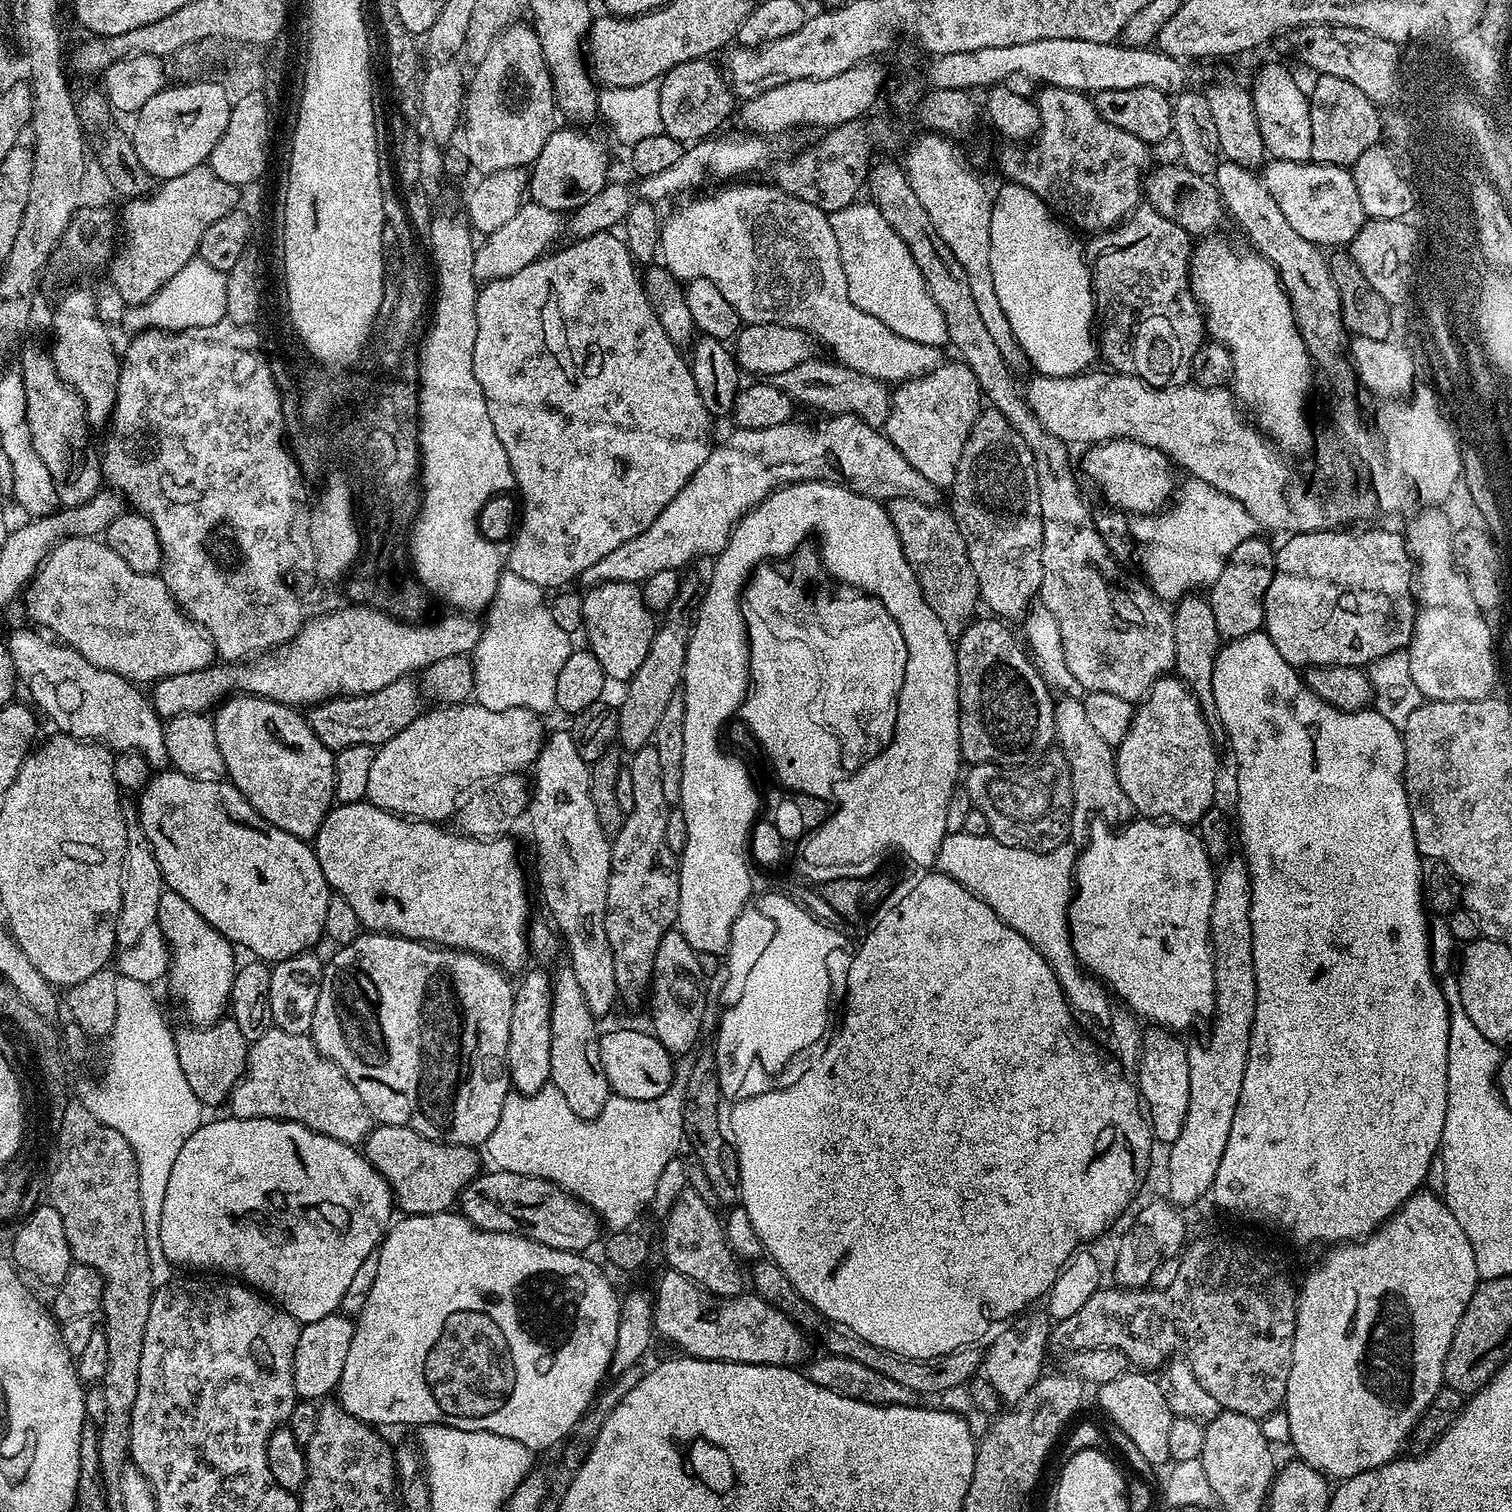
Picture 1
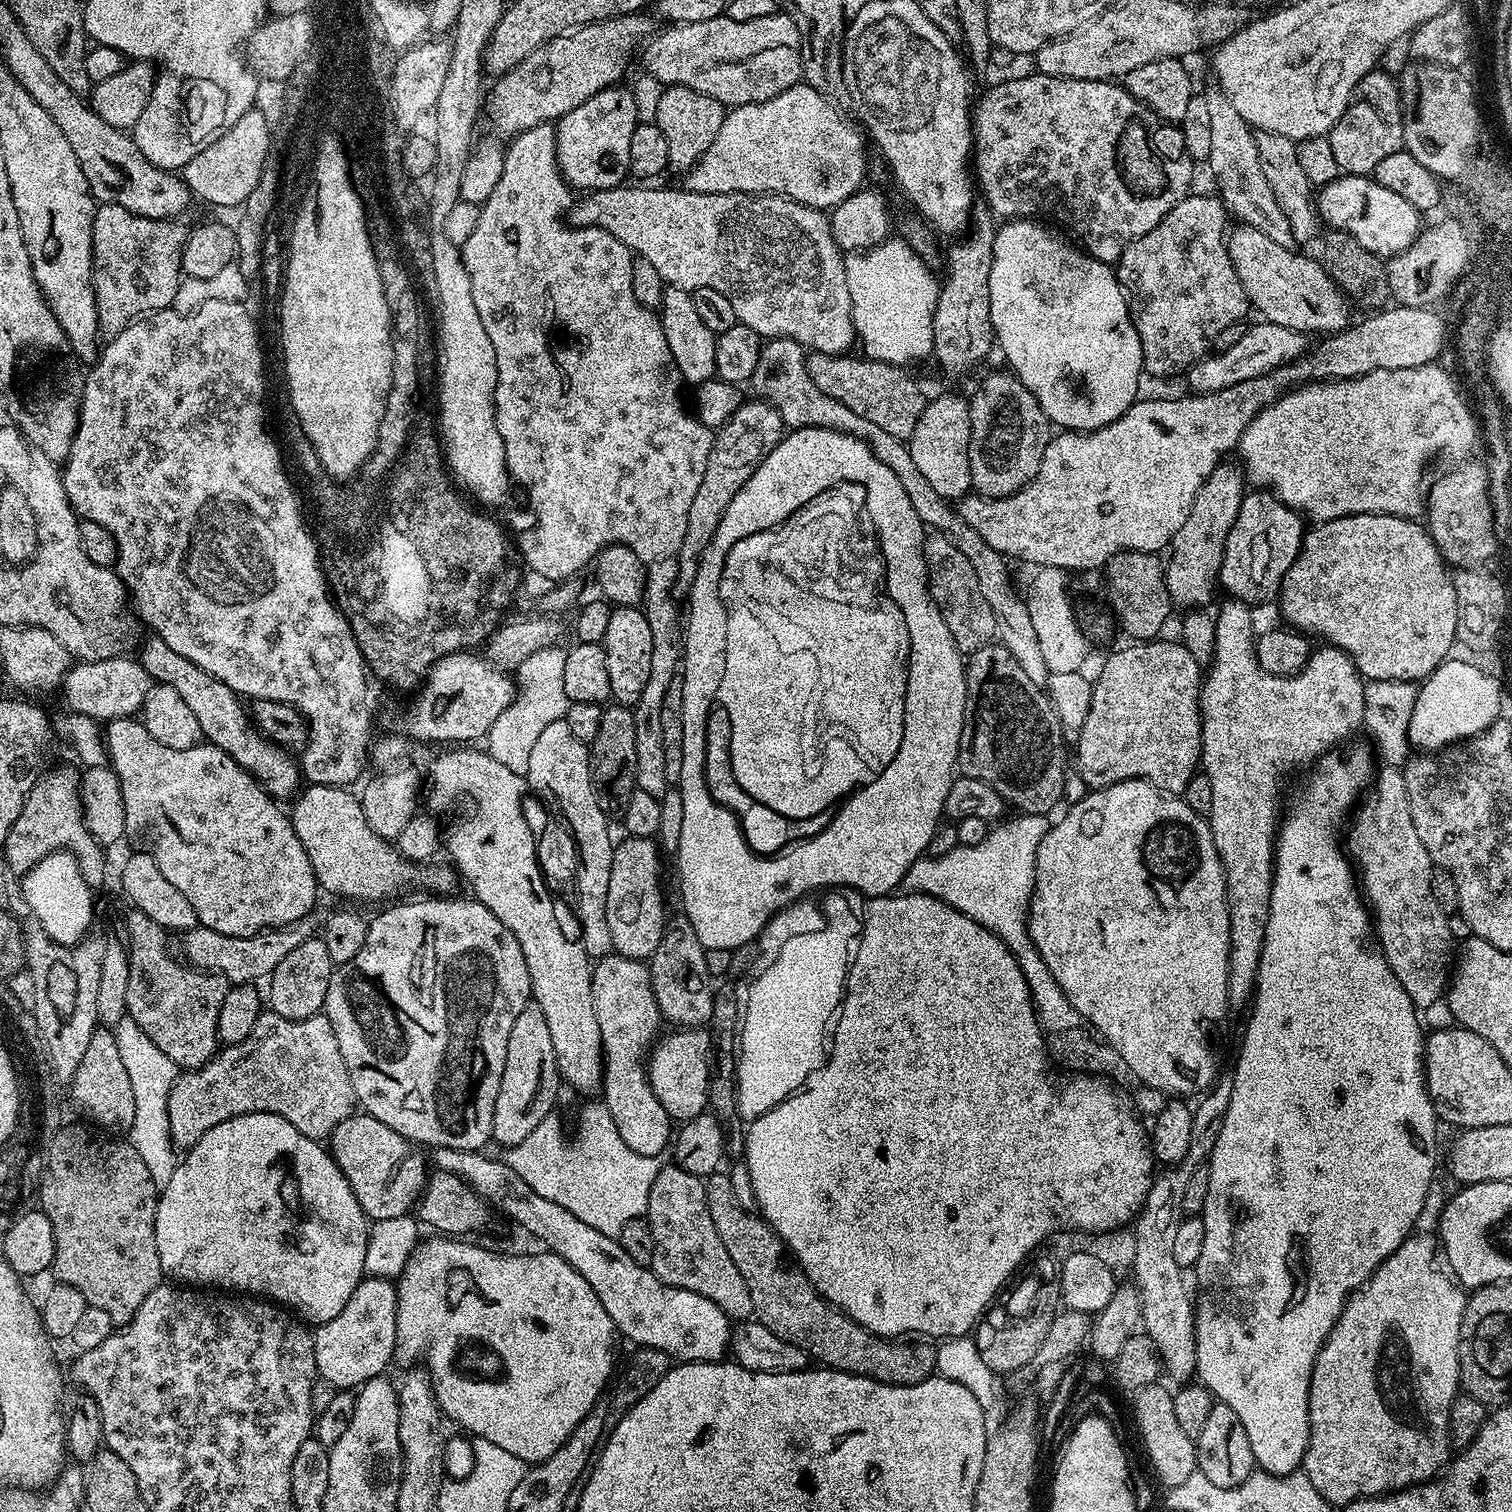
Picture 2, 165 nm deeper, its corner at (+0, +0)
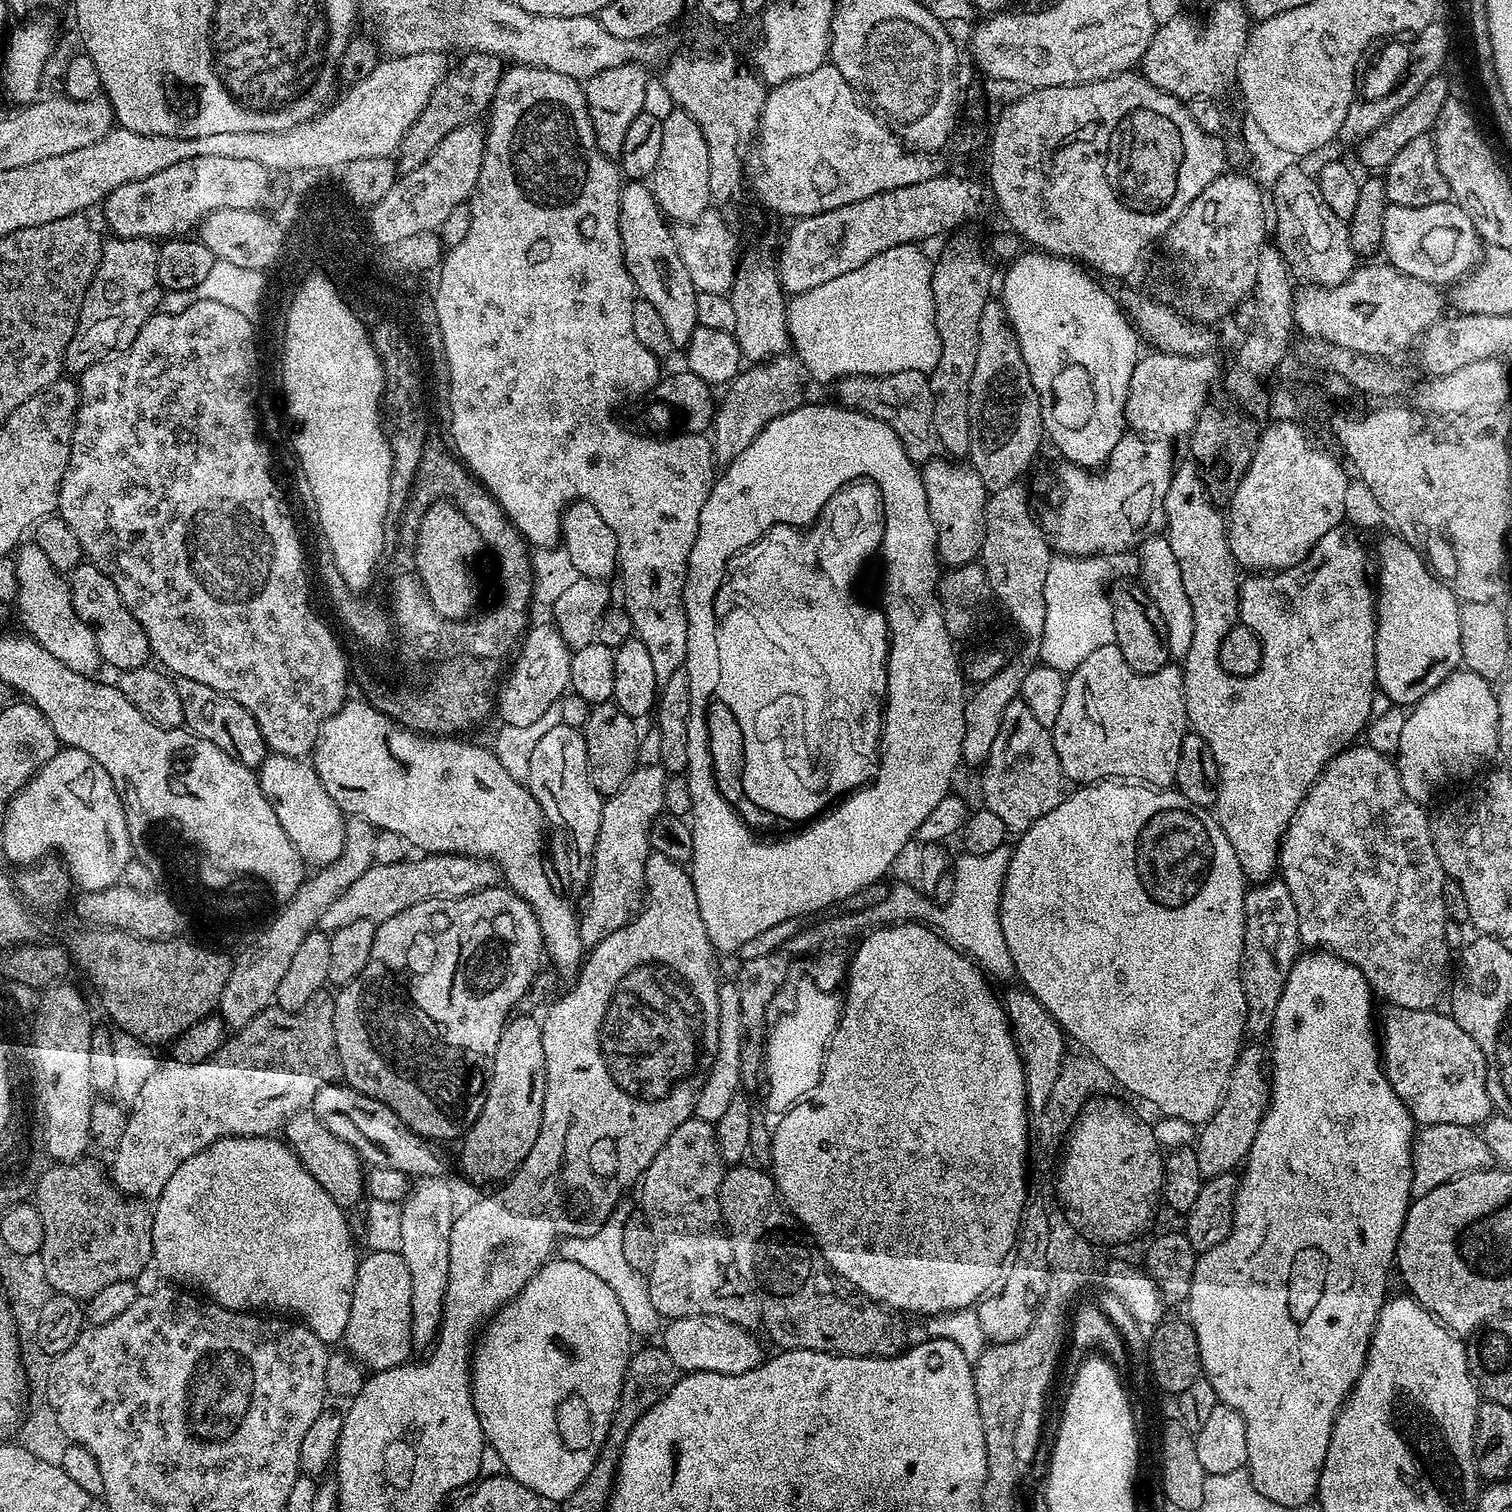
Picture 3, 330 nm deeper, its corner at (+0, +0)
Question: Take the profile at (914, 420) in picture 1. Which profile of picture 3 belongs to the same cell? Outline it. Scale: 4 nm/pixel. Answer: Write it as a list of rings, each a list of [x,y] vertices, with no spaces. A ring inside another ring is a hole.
[[[933,458],[923,465],[920,477],[926,486],[926,502],[930,506],[930,518],[934,522],[938,541],[938,560],[948,568],[971,564],[979,557],[984,541],[984,515],[990,495],[988,487],[978,478],[978,474],[967,463],[952,458]]]

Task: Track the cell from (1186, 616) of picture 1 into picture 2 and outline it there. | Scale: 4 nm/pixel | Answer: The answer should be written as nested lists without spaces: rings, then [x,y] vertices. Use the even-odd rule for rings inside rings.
[[[1217,464],[1206,482],[1202,482],[1194,498],[1194,506],[1190,506],[1190,514],[1186,514],[1186,522],[1182,522],[1182,530],[1178,530],[1172,539],[1172,557],[1166,560],[1164,578],[1165,590],[1177,609],[1196,610],[1208,606],[1212,590],[1217,589],[1226,538],[1230,534],[1230,526],[1234,526],[1234,518],[1238,518],[1238,510],[1246,495],[1246,477],[1233,464]]]

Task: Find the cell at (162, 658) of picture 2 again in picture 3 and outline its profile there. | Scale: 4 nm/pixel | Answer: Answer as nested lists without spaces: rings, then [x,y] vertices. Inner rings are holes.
[[[81,562],[70,573],[68,589],[74,610],[86,626],[94,634],[94,642],[98,642],[100,659],[120,672],[129,672],[135,668],[143,668],[152,656],[152,647],[132,611],[128,609],[126,601],[118,594],[118,586],[108,577],[103,568],[92,562]]]

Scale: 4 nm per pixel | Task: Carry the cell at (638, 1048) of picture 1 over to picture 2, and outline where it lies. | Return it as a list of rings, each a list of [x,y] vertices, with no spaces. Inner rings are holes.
[[[689,1027],[676,1030],[673,1036],[661,1035],[652,1045],[646,1067],[648,1084],[654,1090],[662,1110],[673,1121],[683,1122],[700,1116],[709,1107],[708,1082],[710,1079],[710,1061],[712,1058],[712,1034],[707,1027]]]

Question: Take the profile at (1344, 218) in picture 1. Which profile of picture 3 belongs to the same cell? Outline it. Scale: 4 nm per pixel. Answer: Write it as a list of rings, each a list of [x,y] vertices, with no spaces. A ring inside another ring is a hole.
[[[1451,199],[1443,200],[1442,202],[1434,202],[1430,206],[1402,206],[1401,204],[1389,204],[1387,210],[1384,212],[1384,246],[1382,249],[1387,263],[1391,264],[1393,268],[1402,270],[1406,274],[1410,274],[1410,278],[1422,278],[1422,282],[1430,282],[1437,286],[1455,285],[1457,282],[1464,279],[1465,276],[1471,273],[1472,269],[1476,267],[1482,260],[1482,241],[1480,235],[1476,233],[1475,226],[1470,222],[1470,218],[1466,214],[1466,210],[1462,210],[1459,204],[1453,202]]]

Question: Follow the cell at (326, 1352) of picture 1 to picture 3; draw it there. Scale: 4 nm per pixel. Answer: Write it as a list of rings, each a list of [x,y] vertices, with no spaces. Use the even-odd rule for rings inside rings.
[[[373,1252],[361,1259],[356,1266],[356,1281],[350,1302],[350,1322],[346,1322],[343,1347],[359,1365],[372,1372],[396,1368],[405,1363],[414,1352],[412,1342],[412,1319],[410,1318],[410,1270],[399,1252]]]

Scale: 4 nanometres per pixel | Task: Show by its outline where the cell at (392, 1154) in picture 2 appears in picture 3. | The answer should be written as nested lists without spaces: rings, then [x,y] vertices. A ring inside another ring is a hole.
[[[311,1110],[295,1112],[284,1123],[282,1139],[288,1149],[302,1162],[302,1166],[306,1166],[306,1170],[310,1170],[310,1174],[314,1174],[314,1182],[318,1182],[318,1186],[322,1186],[322,1190],[326,1190],[326,1194],[330,1194],[330,1198],[334,1198],[334,1202],[339,1208],[352,1210],[351,1208],[360,1199],[362,1199],[361,1201],[365,1199],[366,1165],[364,1161],[350,1145],[342,1142],[342,1138],[330,1134],[330,1130],[326,1130],[326,1126],[322,1126],[322,1122],[318,1122],[318,1118]]]

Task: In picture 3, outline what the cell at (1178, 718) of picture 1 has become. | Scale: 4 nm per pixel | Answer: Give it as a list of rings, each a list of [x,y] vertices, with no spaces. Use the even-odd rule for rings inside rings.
[[[1116,643],[1102,646],[1102,650],[1094,650],[1094,654],[1086,657],[1086,662],[1079,664],[1067,677],[1061,710],[1050,731],[1058,762],[1062,762],[1062,770],[1068,775],[1069,781],[1127,778],[1161,790],[1171,789],[1178,774],[1182,738],[1190,731],[1181,665],[1169,662],[1156,673],[1136,673],[1127,664]]]

